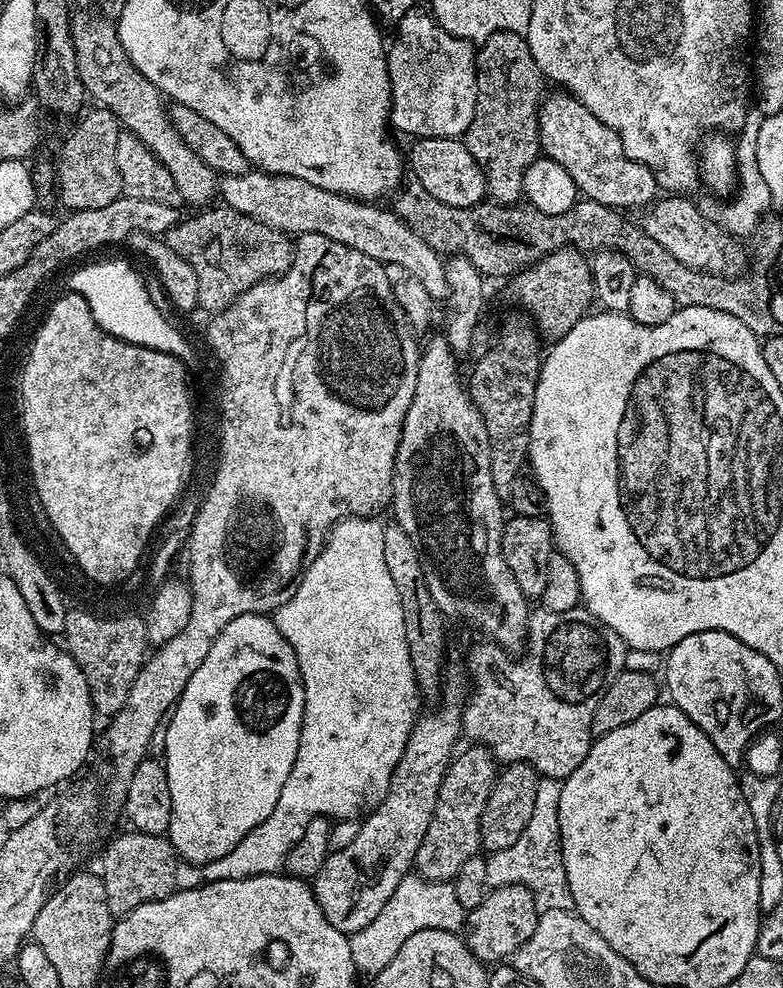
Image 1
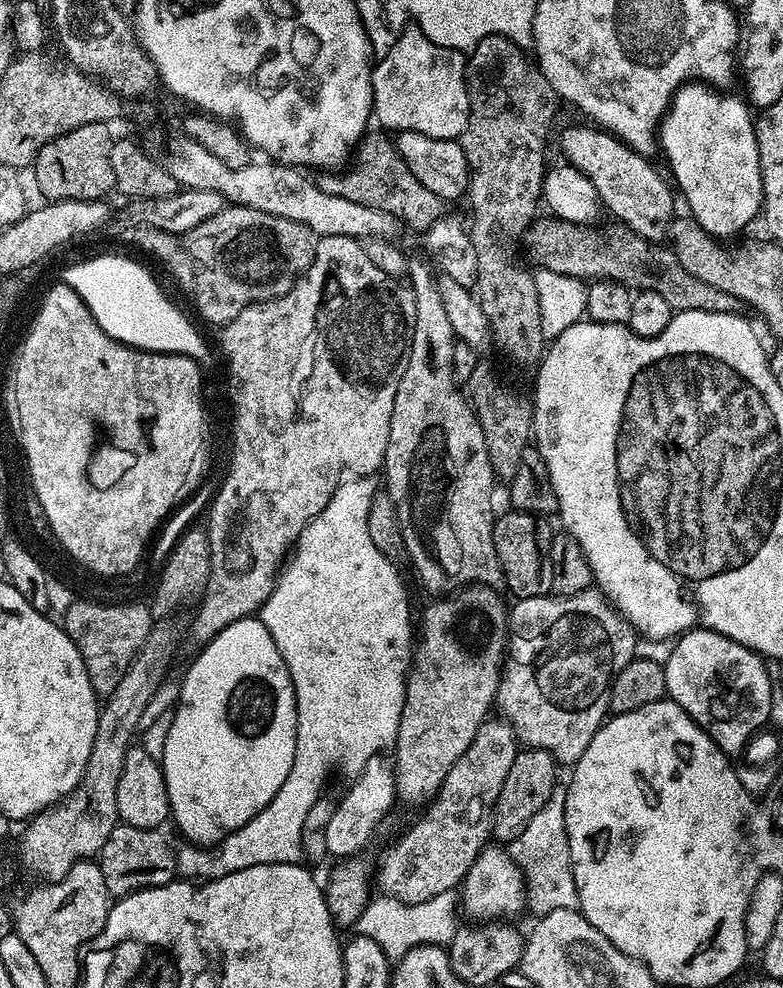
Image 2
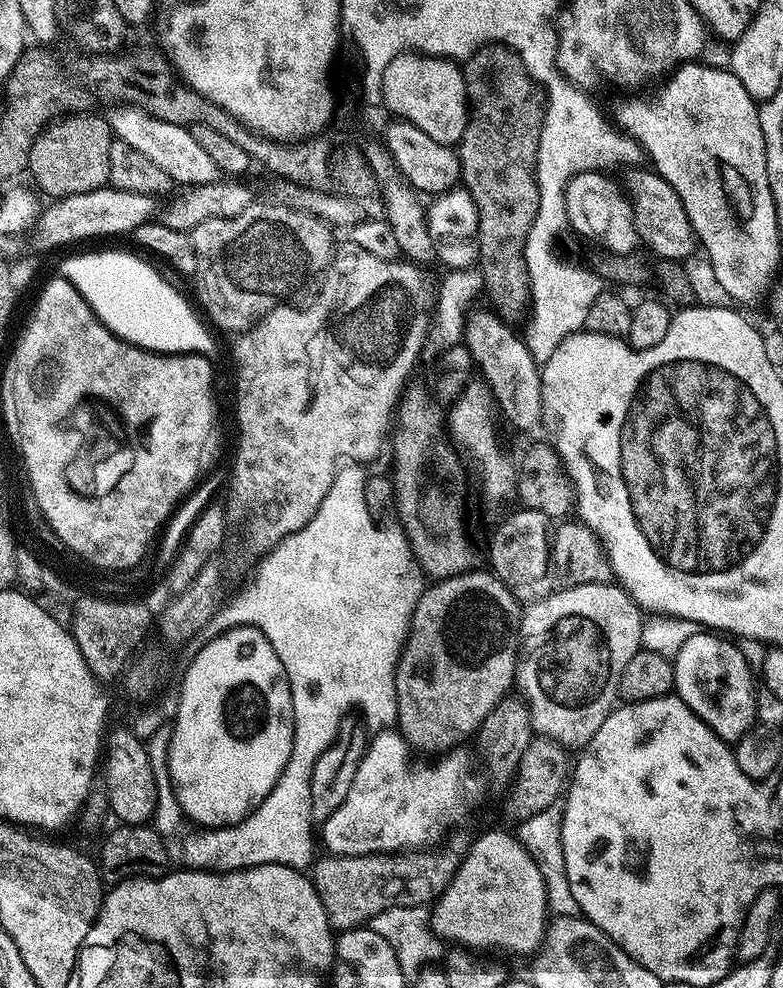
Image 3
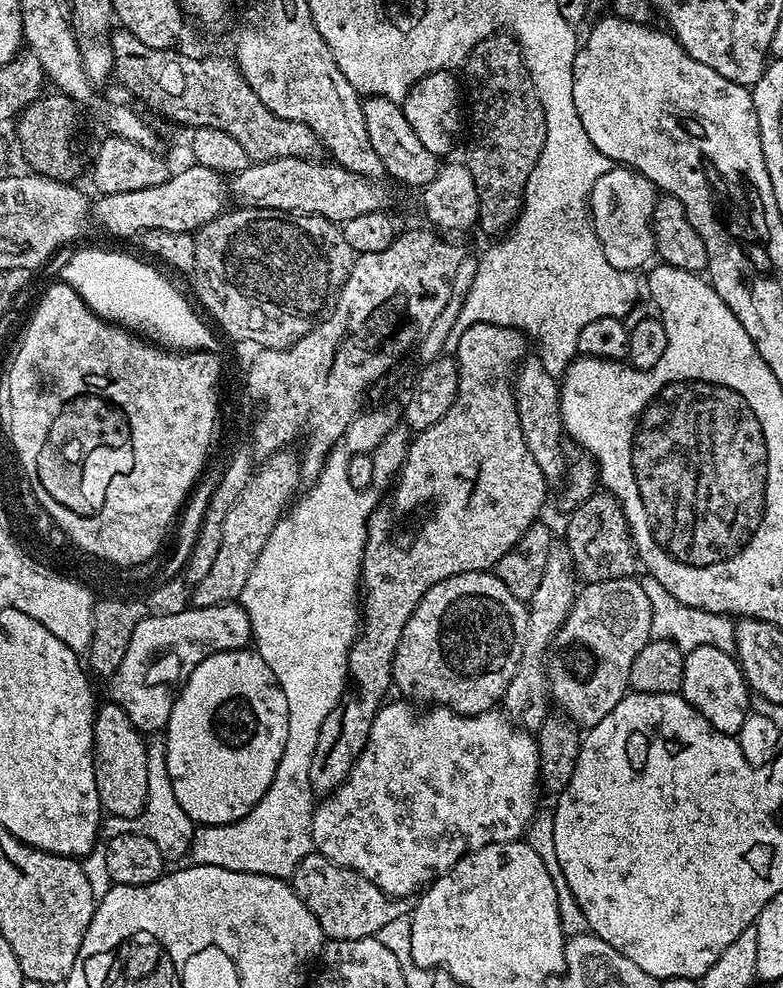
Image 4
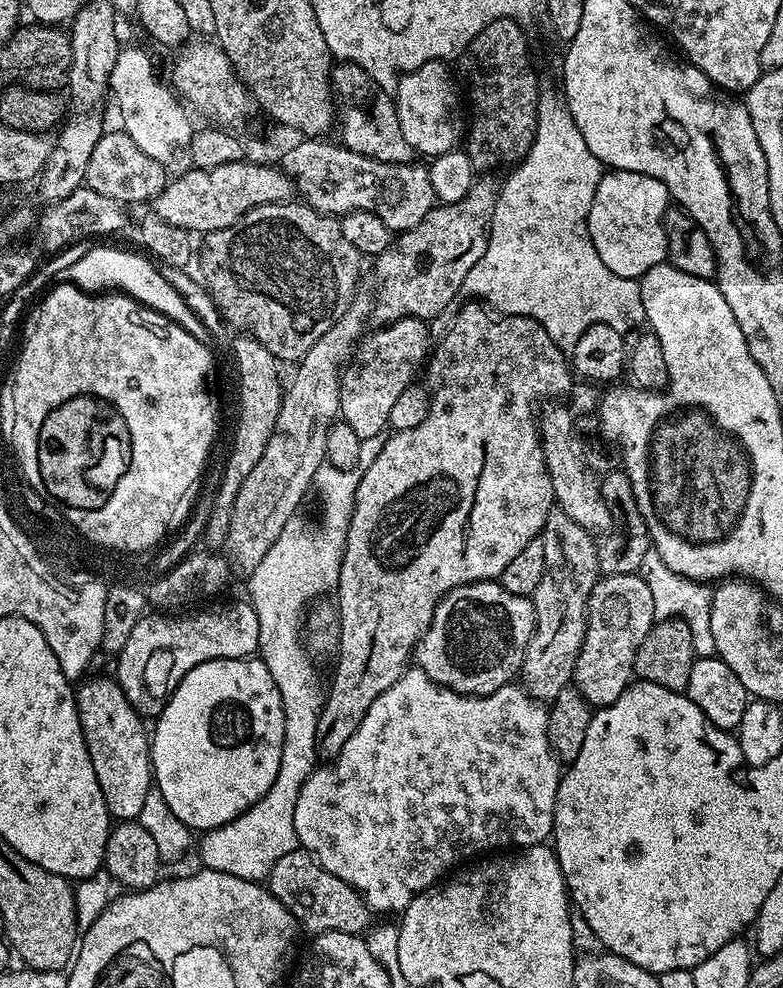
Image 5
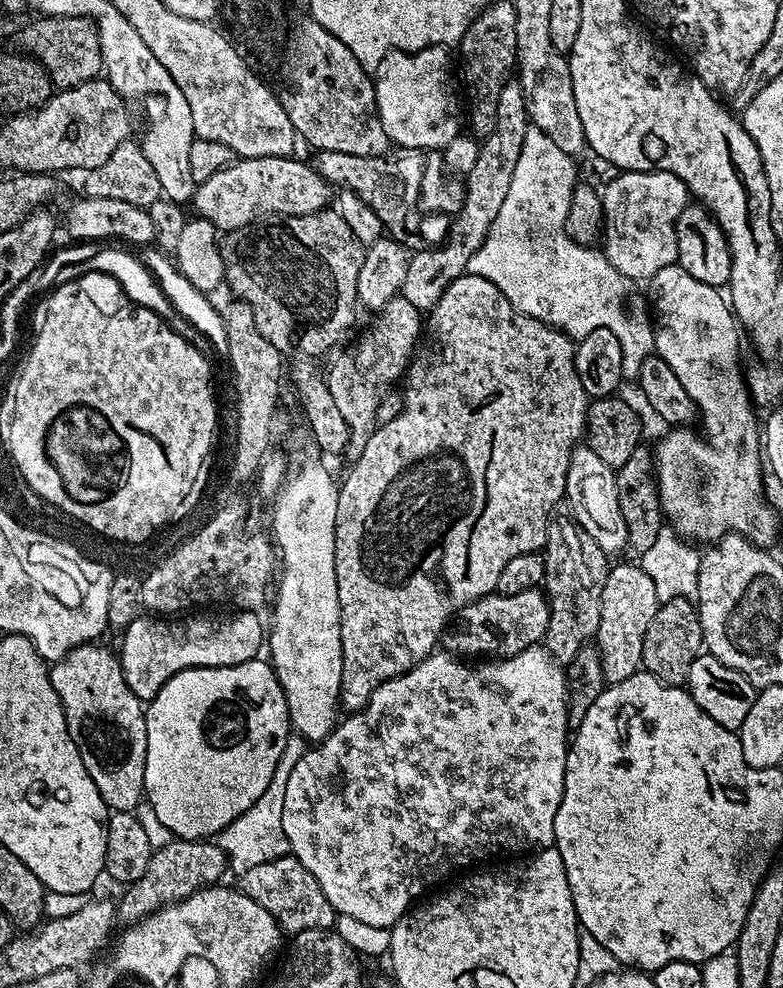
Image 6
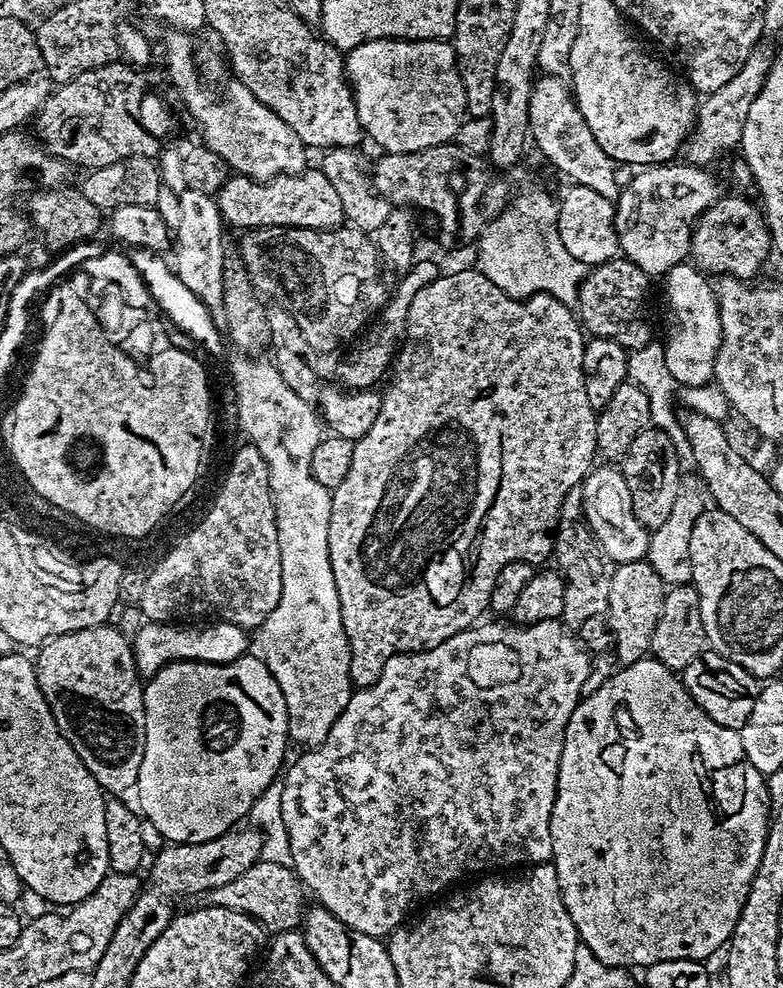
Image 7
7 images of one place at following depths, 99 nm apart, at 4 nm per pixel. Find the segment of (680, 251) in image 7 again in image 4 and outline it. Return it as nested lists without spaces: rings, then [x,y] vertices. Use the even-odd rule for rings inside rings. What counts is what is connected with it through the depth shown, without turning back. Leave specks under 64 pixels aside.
[[[613,166],[598,182],[594,182],[588,196],[588,210],[596,237],[604,245],[608,261],[623,272],[636,272],[656,256],[652,233],[652,215],[656,209],[658,189],[647,178],[627,166]]]

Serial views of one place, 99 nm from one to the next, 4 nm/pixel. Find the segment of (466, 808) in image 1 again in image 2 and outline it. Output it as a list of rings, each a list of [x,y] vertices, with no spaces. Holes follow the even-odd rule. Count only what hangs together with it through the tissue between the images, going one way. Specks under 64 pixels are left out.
[[[489,718],[478,726],[478,734],[466,746],[466,754],[450,766],[427,809],[429,812],[385,854],[380,868],[378,864],[374,880],[383,895],[408,904],[426,902],[443,891],[455,889],[463,881],[474,858],[489,843],[492,811],[517,751],[516,732],[507,720]]]

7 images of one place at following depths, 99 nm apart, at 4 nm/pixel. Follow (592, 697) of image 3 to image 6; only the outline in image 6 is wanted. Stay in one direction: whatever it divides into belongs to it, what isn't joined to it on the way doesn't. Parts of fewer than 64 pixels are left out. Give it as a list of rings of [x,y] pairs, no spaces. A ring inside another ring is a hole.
[[[613,563],[608,570],[606,586],[602,586],[602,610],[594,643],[604,663],[604,678],[608,684],[617,684],[630,678],[642,668],[642,638],[661,602],[655,586],[639,563]]]

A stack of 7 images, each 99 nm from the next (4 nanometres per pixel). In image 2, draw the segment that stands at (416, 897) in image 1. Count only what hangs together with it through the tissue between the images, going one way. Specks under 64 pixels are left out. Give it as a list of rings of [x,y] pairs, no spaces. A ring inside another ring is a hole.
[[[455,889],[443,891],[426,902],[412,904],[383,895],[369,901],[358,923],[352,928],[357,935],[373,939],[388,958],[396,962],[419,945],[449,946],[460,927],[460,922],[456,920],[459,910],[459,895]]]

